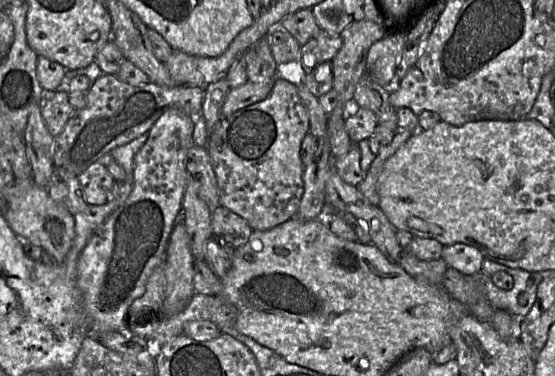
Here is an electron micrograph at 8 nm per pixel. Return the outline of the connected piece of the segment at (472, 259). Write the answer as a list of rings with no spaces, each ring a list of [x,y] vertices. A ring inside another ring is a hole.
[[[464,243],[444,246],[441,257],[448,267],[463,274],[479,273],[485,260],[479,249]]]

